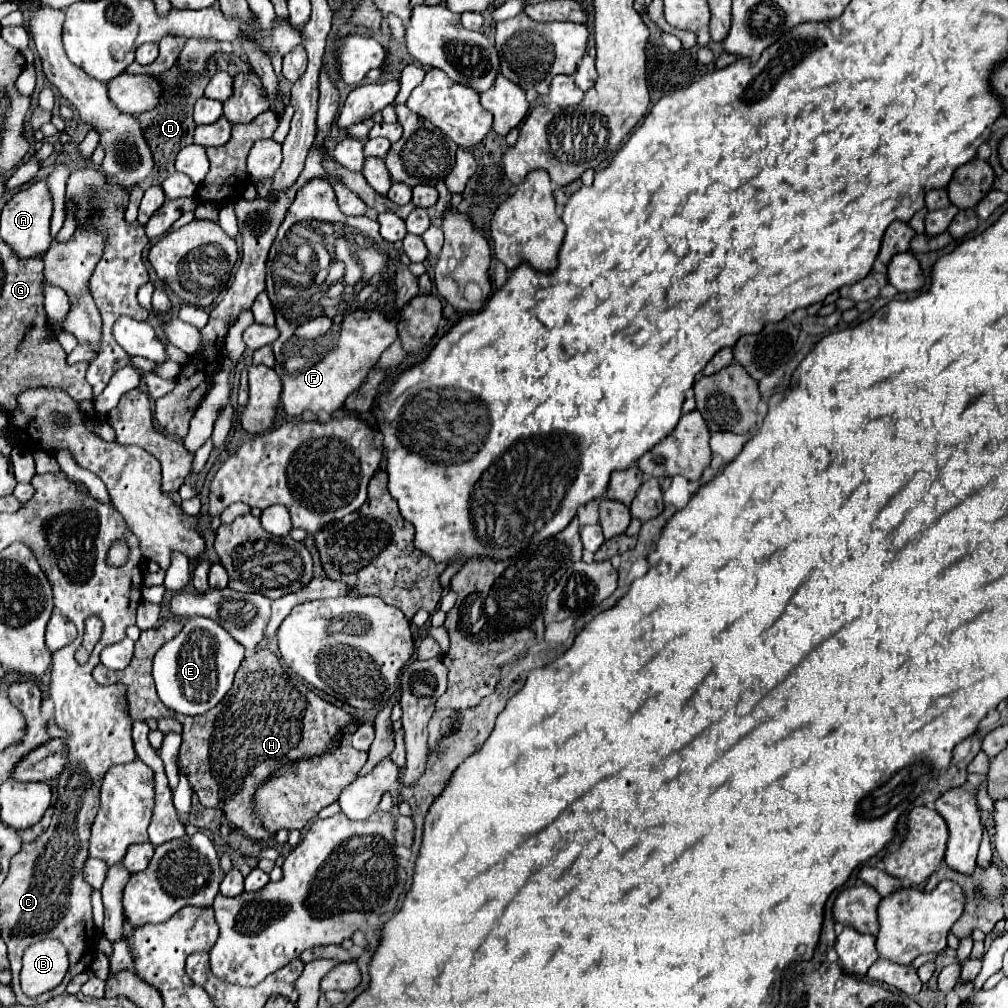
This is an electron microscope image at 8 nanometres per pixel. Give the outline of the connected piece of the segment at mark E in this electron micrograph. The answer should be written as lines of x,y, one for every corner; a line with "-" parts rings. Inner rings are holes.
191,617
183,631
167,641
155,655
153,679
159,699
181,715
203,715
227,695
243,661
245,649
219,623
207,617

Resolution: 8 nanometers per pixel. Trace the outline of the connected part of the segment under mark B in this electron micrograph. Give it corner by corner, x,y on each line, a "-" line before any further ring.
43,939
33,943
23,953
21,987
27,997
39,997
55,989
69,967
69,955
63,943
55,939

